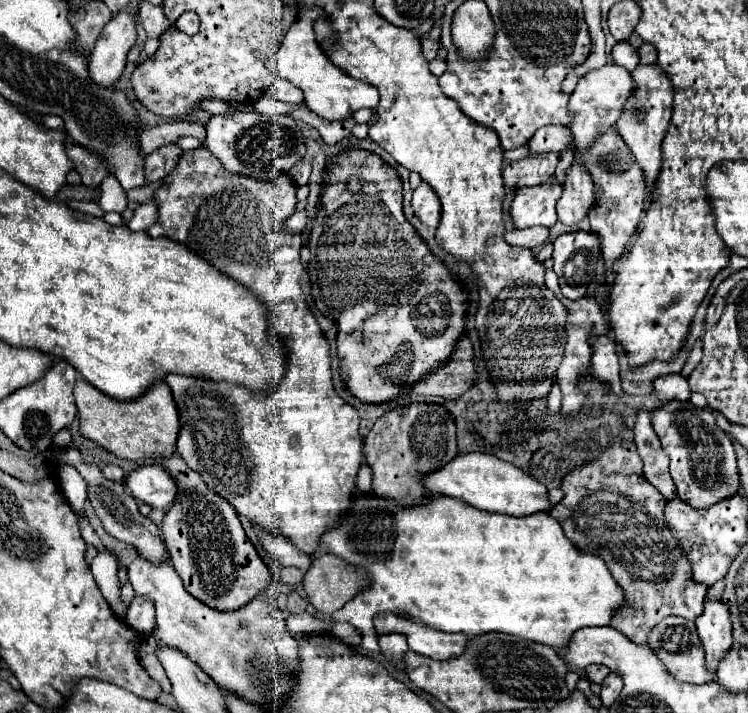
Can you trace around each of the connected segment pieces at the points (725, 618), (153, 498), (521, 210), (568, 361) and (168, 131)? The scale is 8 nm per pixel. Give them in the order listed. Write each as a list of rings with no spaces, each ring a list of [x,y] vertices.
[[[704,600],[704,612],[696,620],[696,630],[706,650],[706,666],[710,670],[718,668],[718,660],[732,646],[732,622],[730,608],[720,600]]]
[[[162,464],[140,466],[130,476],[126,476],[124,486],[136,500],[152,508],[168,508],[178,494],[172,474]]]
[[[556,178],[550,184],[518,188],[512,200],[510,212],[516,228],[524,230],[530,226],[552,228],[556,224],[556,202],[562,196],[562,186]]]
[[[546,270],[546,288],[554,292],[554,296],[564,304],[564,308],[568,310],[568,318],[566,318],[566,324],[564,324],[564,330],[566,330],[566,344],[564,344],[564,358],[558,366],[558,374],[556,374],[556,380],[558,380],[558,386],[562,390],[562,412],[568,414],[568,416],[574,416],[574,412],[578,412],[578,408],[582,408],[582,392],[578,392],[578,376],[580,370],[586,370],[588,364],[590,364],[590,356],[592,356],[592,348],[588,346],[588,336],[590,334],[606,334],[606,316],[602,316],[602,310],[600,310],[600,304],[596,300],[588,300],[588,298],[580,298],[576,302],[568,300],[562,296],[560,292],[560,286],[558,286],[558,276],[554,276],[552,270]]]
[[[178,120],[178,122],[168,122],[154,126],[150,130],[144,130],[140,136],[140,148],[144,154],[150,154],[166,144],[174,144],[182,136],[194,136],[200,142],[204,142],[206,132],[200,122],[188,122],[188,120]]]

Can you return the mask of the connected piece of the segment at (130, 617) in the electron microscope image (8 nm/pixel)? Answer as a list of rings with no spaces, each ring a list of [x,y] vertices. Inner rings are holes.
[[[136,596],[128,608],[126,622],[138,632],[152,632],[154,630],[154,602],[148,600],[146,596]]]

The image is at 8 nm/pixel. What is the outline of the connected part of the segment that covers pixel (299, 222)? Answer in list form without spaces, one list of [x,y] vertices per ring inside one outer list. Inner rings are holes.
[[[296,212],[294,216],[288,218],[286,226],[288,226],[288,230],[292,230],[292,232],[302,232],[302,228],[306,226],[306,220],[308,220],[306,212]]]

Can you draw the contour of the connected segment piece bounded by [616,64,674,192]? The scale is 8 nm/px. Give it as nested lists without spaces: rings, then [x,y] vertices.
[[[650,64],[650,66],[638,66],[632,72],[632,78],[636,82],[636,92],[630,96],[630,100],[626,102],[626,108],[620,116],[620,120],[616,122],[618,132],[622,134],[622,138],[626,138],[628,148],[632,150],[632,154],[636,156],[638,164],[644,170],[646,176],[646,186],[648,192],[650,188],[654,188],[654,180],[658,178],[658,168],[662,164],[662,140],[664,134],[668,130],[670,118],[672,118],[672,98],[674,98],[674,86],[670,82],[670,78],[666,76],[666,72],[662,72],[662,68],[658,64]]]

